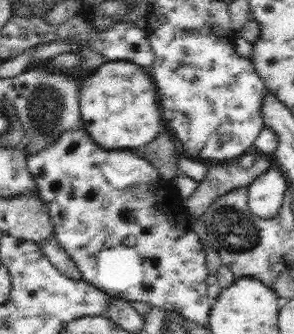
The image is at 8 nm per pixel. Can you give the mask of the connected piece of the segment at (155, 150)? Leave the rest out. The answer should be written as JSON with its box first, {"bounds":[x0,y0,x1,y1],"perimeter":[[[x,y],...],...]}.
{"bounds":[144,132,179,180],"perimeter":[[[168,132],[158,134],[158,138],[148,144],[144,156],[164,178],[173,180],[177,175],[179,158],[176,155],[176,144]]]}

